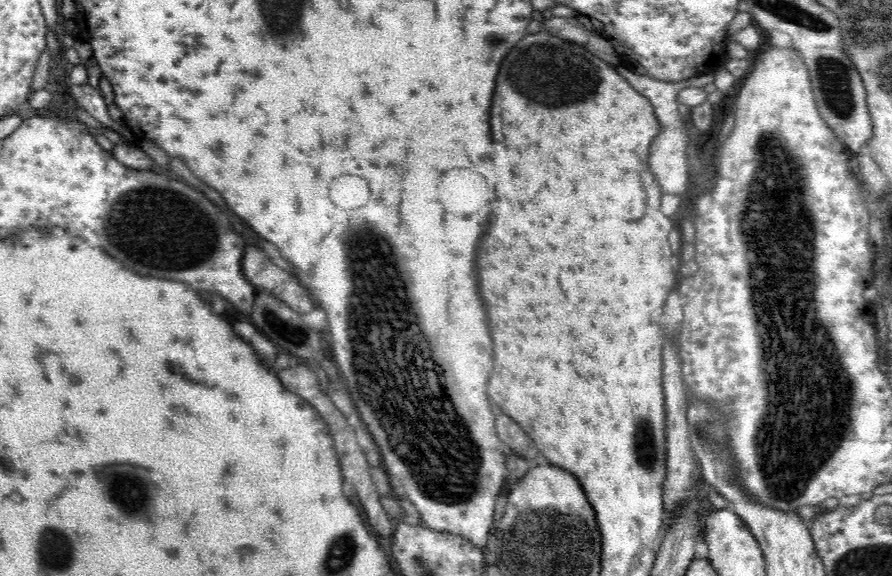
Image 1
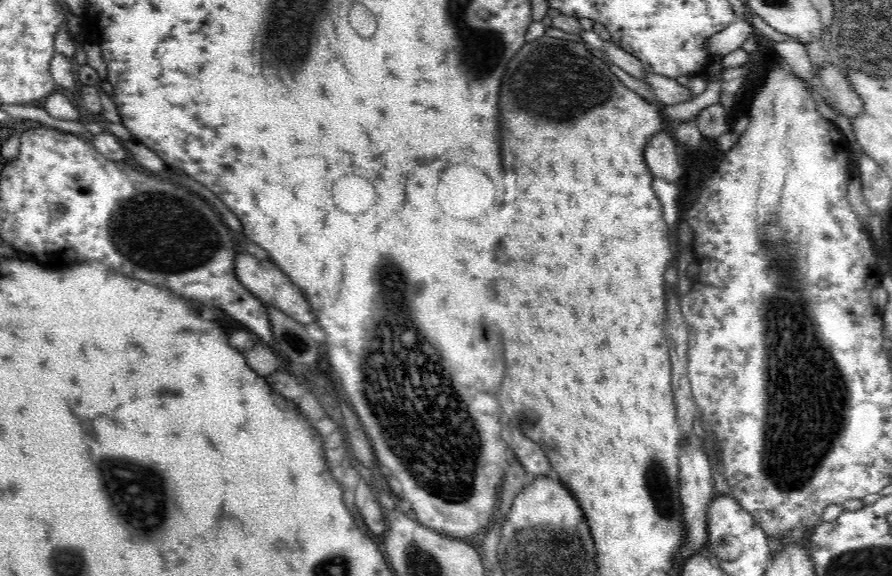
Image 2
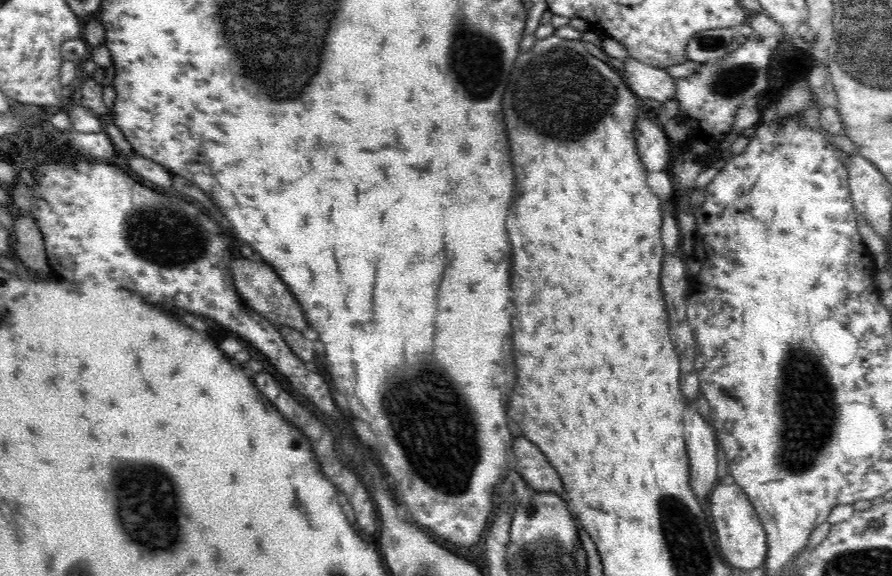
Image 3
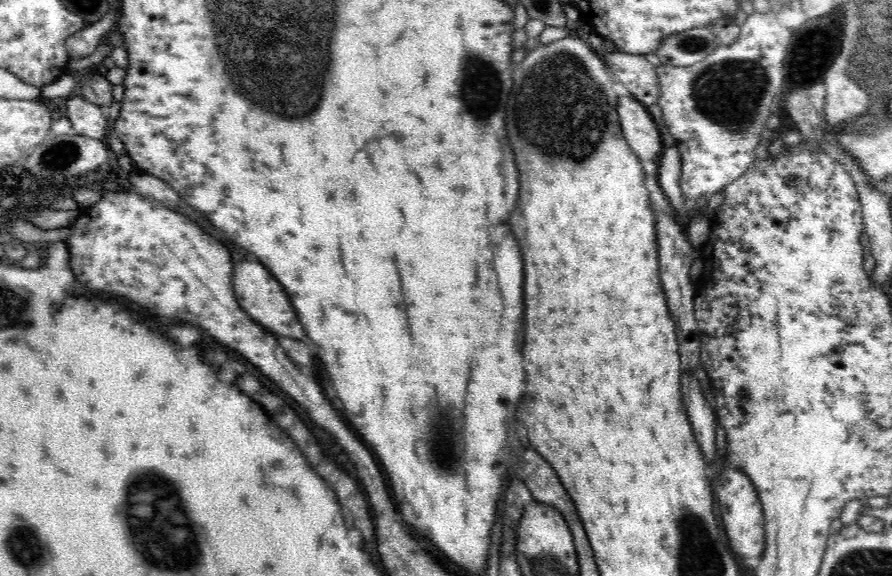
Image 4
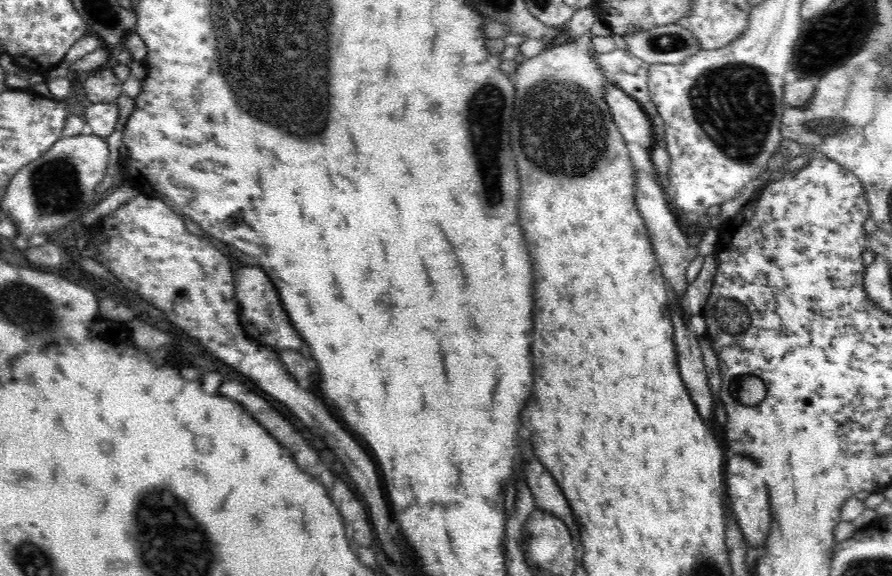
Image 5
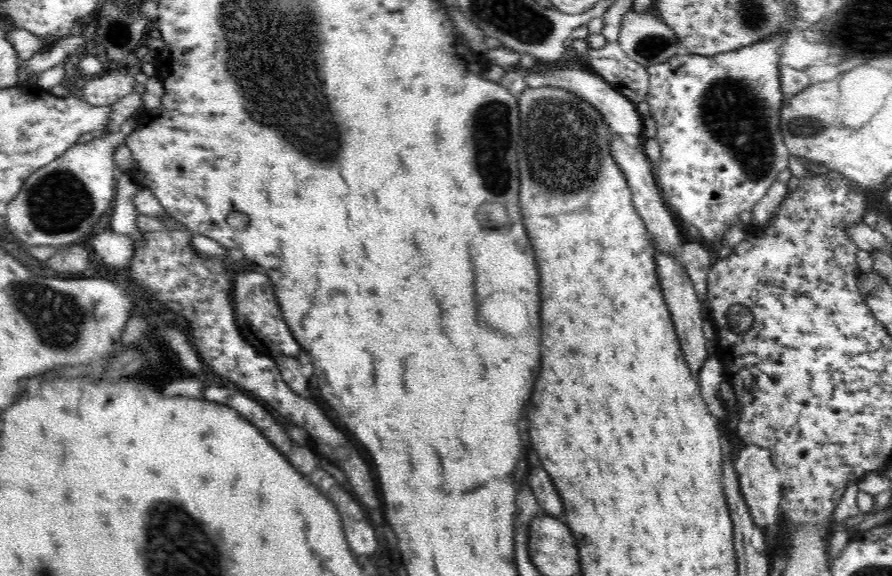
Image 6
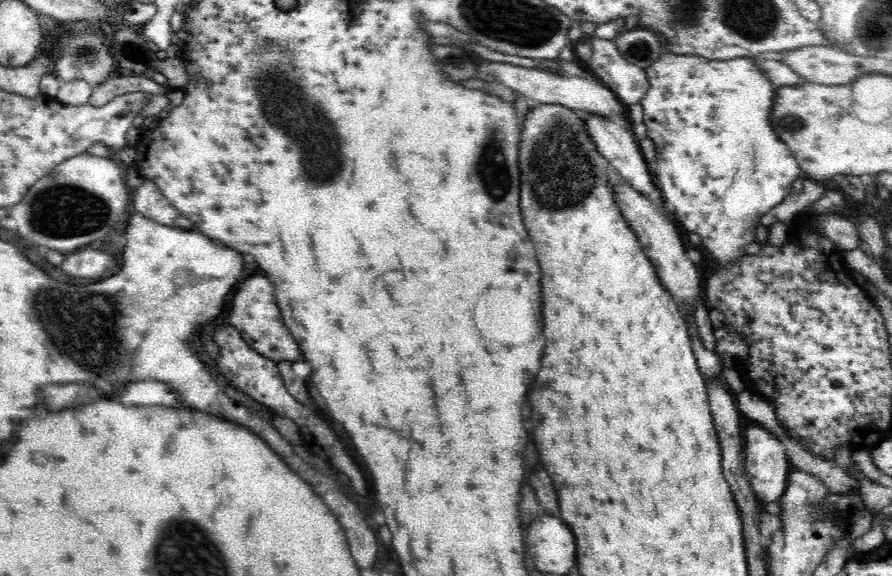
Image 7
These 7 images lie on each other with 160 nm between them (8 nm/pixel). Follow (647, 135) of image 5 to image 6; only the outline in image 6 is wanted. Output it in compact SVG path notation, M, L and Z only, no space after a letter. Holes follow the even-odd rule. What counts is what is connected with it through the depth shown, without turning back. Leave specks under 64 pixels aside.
M564 67L563 69L554 69L553 71L528 70L522 73L522 76L530 88L551 86L552 88L563 88L572 94L577 94L582 100L586 100L588 104L592 104L592 106L598 109L598 112L604 116L604 120L608 122L612 133L620 136L622 134L643 136L643 116L636 109L636 103L633 103L623 94L620 94L620 92L608 84L599 74L583 71L581 68L572 69L570 67Z

